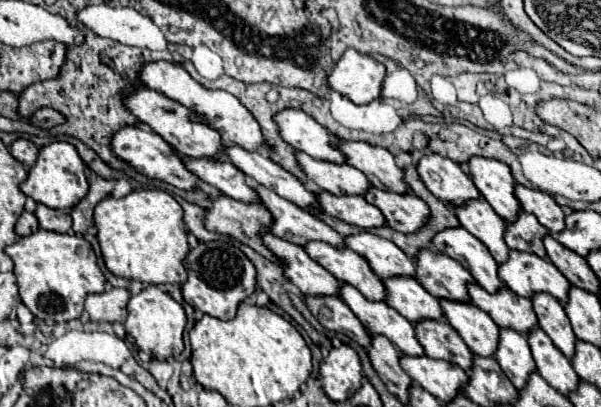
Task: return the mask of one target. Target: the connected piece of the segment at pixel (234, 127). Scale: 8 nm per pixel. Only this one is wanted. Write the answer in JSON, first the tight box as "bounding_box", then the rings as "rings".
{"bounding_box":[138,61,264,151],"rings":[[[150,61],[148,65],[144,65],[144,69],[140,69],[138,79],[148,89],[154,89],[154,91],[166,95],[168,99],[172,99],[172,101],[184,105],[186,109],[190,109],[192,111],[192,121],[206,123],[208,127],[216,129],[220,133],[224,145],[232,145],[234,143],[234,145],[240,145],[240,147],[244,147],[248,151],[258,151],[260,147],[264,147],[262,131],[260,131],[256,119],[252,117],[252,113],[236,97],[232,97],[226,91],[212,91],[212,89],[202,87],[178,63]]]}

